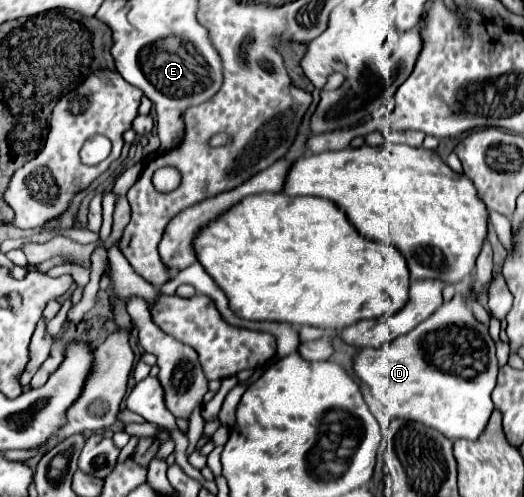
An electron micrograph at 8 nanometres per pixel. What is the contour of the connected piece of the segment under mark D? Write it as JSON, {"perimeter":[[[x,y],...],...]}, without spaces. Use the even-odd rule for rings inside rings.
{"perimeter":[[[456,293],[452,301],[444,303],[438,311],[434,311],[434,315],[414,327],[414,331],[410,331],[408,335],[402,335],[380,349],[358,351],[354,359],[354,371],[370,387],[370,393],[380,399],[394,417],[416,419],[418,423],[440,431],[452,441],[476,441],[484,433],[484,427],[488,425],[488,419],[494,411],[494,403],[490,397],[492,389],[496,387],[498,375],[494,341],[488,335],[488,327],[476,321],[470,307],[466,307],[460,293]]]}

